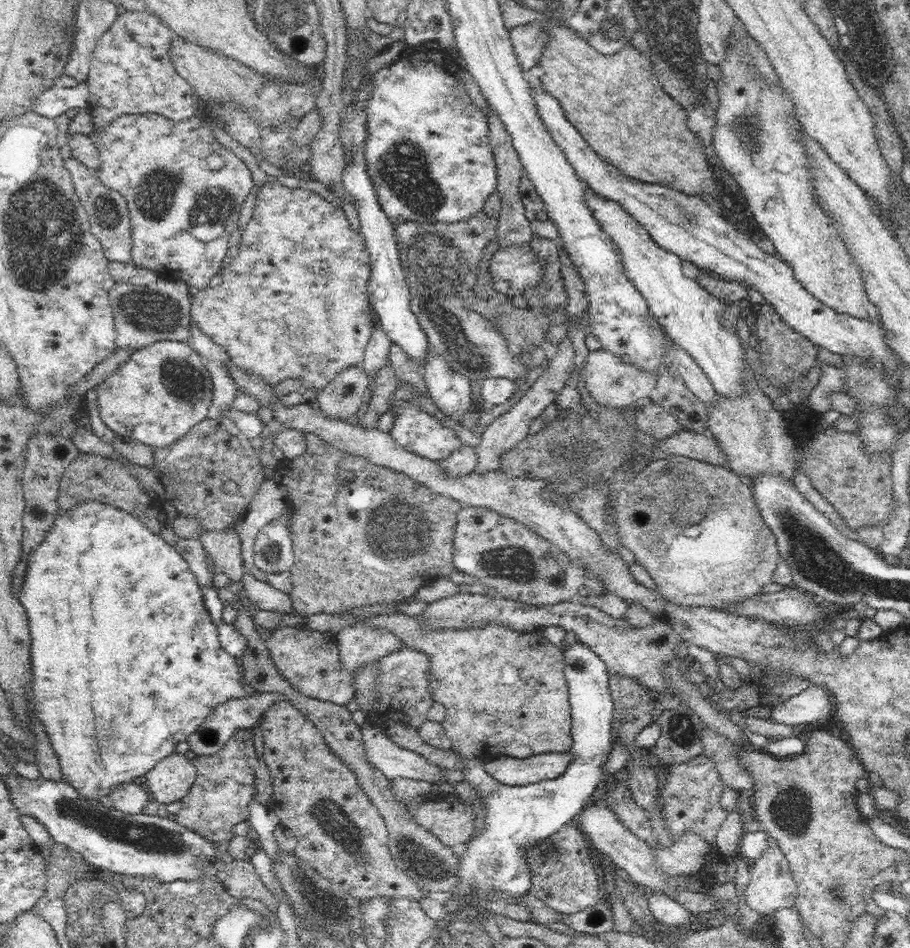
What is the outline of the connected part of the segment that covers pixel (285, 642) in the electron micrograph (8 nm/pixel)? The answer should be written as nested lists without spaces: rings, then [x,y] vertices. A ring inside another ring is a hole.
[[[301,625],[299,628],[278,628],[267,631],[265,645],[274,666],[298,693],[310,699],[346,706],[355,697],[354,678],[340,663],[337,636],[331,632],[316,632]]]

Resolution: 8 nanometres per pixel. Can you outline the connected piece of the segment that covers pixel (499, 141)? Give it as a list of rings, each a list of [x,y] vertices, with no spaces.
[[[488,106],[487,121],[489,122],[489,140],[491,148],[494,153],[494,160],[496,161],[496,175],[498,175],[497,190],[501,197],[502,210],[500,210],[500,216],[498,216],[497,231],[495,236],[499,242],[499,248],[507,247],[510,245],[528,245],[530,244],[533,232],[530,226],[530,222],[525,216],[525,205],[520,197],[520,180],[522,180],[524,167],[520,163],[520,157],[513,148],[512,138],[507,132],[506,125],[500,122],[497,113]]]

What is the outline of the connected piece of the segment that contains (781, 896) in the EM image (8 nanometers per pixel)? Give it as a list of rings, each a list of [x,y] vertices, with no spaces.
[[[769,837],[766,850],[758,859],[752,862],[750,882],[744,890],[747,905],[759,915],[773,914],[782,907],[792,907],[797,897],[797,884],[788,866],[786,855],[780,849],[778,842]]]

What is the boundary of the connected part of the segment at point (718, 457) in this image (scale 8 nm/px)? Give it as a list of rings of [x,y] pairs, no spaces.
[[[686,430],[677,431],[664,437],[658,444],[669,448],[674,455],[690,457],[721,467],[725,465],[725,457],[722,457],[719,443],[712,438],[707,438],[705,434]]]

